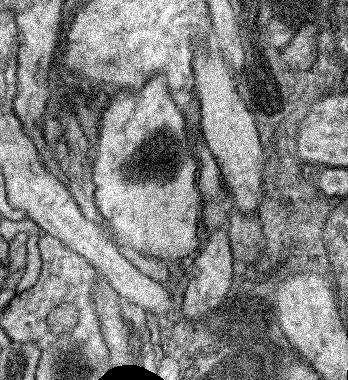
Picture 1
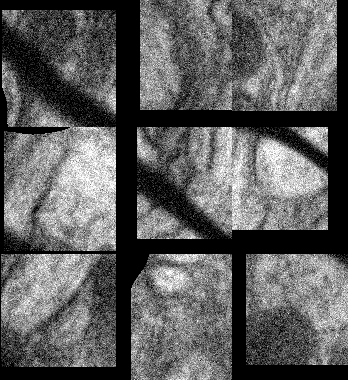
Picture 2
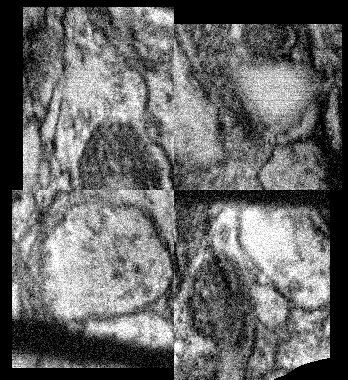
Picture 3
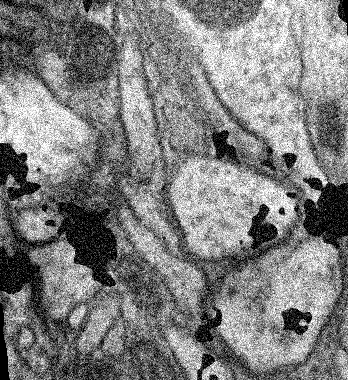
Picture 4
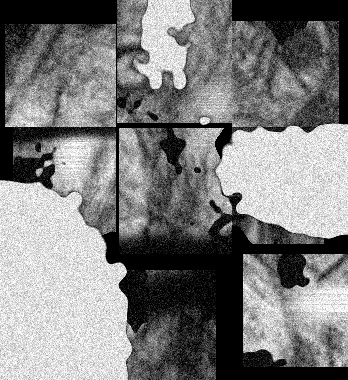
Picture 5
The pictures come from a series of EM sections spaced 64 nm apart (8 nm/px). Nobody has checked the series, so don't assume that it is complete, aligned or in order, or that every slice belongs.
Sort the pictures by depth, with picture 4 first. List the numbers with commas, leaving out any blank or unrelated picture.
4, 3, 2, 5, 1

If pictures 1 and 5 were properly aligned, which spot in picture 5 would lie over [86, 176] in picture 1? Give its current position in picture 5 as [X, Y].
[155, 217]

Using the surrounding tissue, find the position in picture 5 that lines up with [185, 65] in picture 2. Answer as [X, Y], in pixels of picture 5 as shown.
[299, 332]

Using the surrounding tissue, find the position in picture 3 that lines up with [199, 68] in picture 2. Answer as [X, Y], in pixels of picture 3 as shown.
[31, 259]

